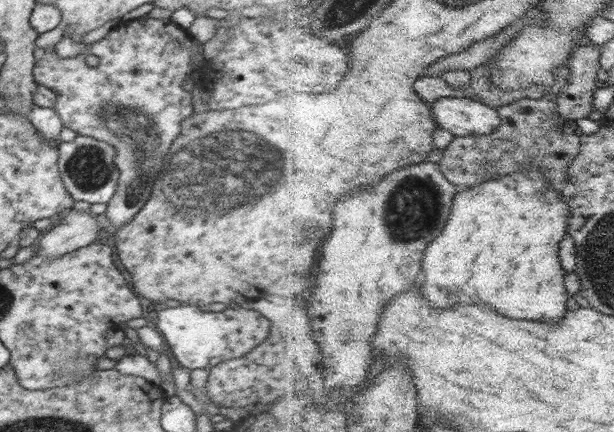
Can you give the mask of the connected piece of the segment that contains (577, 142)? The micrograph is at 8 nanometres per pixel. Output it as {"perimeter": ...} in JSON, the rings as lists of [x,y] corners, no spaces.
{"perimeter":[[[550,96],[539,99],[523,98],[500,107],[499,113],[503,121],[496,132],[453,139],[440,162],[444,174],[461,189],[465,189],[522,169],[542,167],[554,187],[562,192],[567,185],[571,166],[583,147],[578,122],[567,119],[560,112],[557,100]]]}

